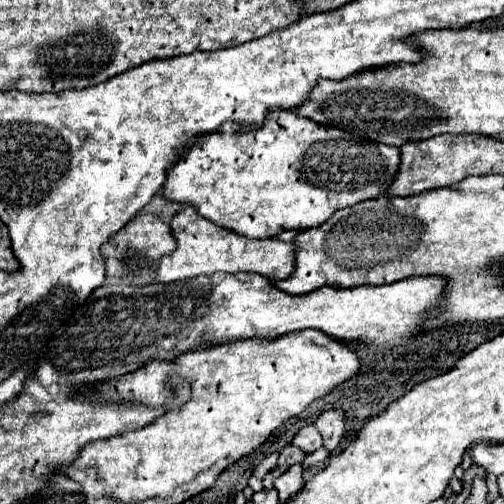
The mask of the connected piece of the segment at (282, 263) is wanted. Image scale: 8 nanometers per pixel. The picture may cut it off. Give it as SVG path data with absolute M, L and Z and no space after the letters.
M184 206L170 222L176 238L176 250L158 260L154 282L178 282L196 276L210 276L214 272L258 272L272 280L284 280L294 270L294 246L276 238L252 240L230 230L222 230L218 224L202 218L194 208Z

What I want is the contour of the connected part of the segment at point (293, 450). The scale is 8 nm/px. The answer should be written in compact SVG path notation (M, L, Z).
M286 446L286 448L282 450L280 458L278 458L278 464L264 476L264 488L272 488L272 484L274 484L274 480L276 480L278 476L282 476L290 466L302 464L302 460L304 460L306 456L308 456L308 454L306 454L304 450L298 450L296 446Z

